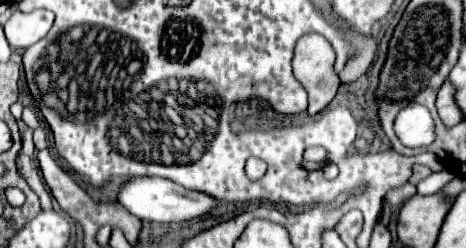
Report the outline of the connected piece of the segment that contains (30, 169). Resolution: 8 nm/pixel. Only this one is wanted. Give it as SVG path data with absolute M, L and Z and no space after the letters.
M20 157L16 163L18 163L20 175L26 179L26 183L32 187L32 191L40 197L42 207L44 207L44 209L50 209L50 207L52 207L52 195L50 195L48 187L44 185L44 181L42 181L40 175L38 175L36 161L32 161L32 157Z

